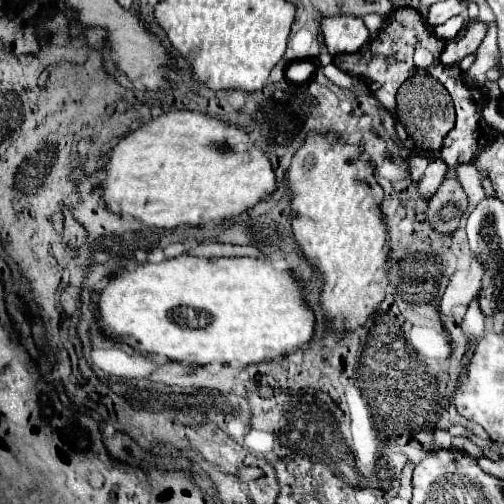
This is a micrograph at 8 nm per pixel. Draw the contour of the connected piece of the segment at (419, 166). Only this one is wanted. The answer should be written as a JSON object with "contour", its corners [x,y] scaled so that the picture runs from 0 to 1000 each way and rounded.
{"contour":[[[833,302],[833,306],[825,306],[825,310],[813,313],[813,345],[817,345],[821,361],[829,361],[837,353],[845,329],[849,329],[849,310],[845,306]]]}

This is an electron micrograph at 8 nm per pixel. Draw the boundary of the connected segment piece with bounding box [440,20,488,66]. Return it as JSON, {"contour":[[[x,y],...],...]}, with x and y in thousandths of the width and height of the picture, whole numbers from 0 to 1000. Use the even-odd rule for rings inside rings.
{"contour":[[[948,40],[948,48],[925,48],[909,63],[909,71],[897,75],[885,87],[885,95],[881,95],[877,111],[873,111],[877,127],[889,127],[889,131],[893,127],[909,127],[917,115],[925,115],[929,107],[944,103],[948,91],[952,91],[952,83],[960,79],[964,63],[968,63],[968,48],[960,48],[952,40]]]}

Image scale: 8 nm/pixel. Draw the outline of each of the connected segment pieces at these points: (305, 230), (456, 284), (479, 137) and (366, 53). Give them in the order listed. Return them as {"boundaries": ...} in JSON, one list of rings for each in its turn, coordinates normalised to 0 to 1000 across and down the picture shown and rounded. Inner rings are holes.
{"boundaries":[[[[631,262],[631,270],[615,270],[615,278],[591,294],[591,306],[583,306],[571,333],[571,369],[579,377],[583,472],[599,488],[603,504],[623,520],[623,536],[643,552],[643,571],[635,579],[643,627],[675,655],[706,655],[722,647],[766,587],[774,540],[766,500],[770,460],[754,417],[762,377],[742,353],[742,325],[718,317],[718,294],[710,286],[690,286]]],[[[944,504],[933,508],[933,520],[929,528],[921,532],[909,532],[901,540],[901,548],[893,552],[893,563],[877,587],[877,603],[873,603],[873,619],[881,627],[893,623],[893,615],[905,607],[905,603],[921,603],[929,607],[944,579],[952,575],[952,560],[956,560],[956,524],[952,516],[944,512]]],[[[901,202],[909,222],[909,238],[901,246],[901,262],[885,270],[877,282],[877,317],[901,337],[917,321],[933,321],[948,302],[948,290],[960,286],[960,250],[956,250],[956,218],[952,210],[933,202]]],[[[750,71],[734,83],[734,91],[702,103],[702,107],[671,107],[663,111],[663,127],[671,127],[679,139],[690,139],[702,151],[718,151],[730,159],[730,167],[738,171],[738,179],[746,183],[746,194],[754,198],[754,206],[762,214],[770,214],[774,222],[782,222],[782,206],[786,206],[786,183],[798,171],[802,159],[810,159],[813,151],[821,151],[825,143],[845,143],[845,139],[829,139],[817,123],[817,107],[825,99],[821,79],[750,79]]]]}

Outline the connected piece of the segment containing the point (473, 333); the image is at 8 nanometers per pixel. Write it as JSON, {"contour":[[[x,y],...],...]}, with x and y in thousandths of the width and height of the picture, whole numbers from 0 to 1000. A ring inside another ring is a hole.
{"contour":[[[944,587],[944,595],[929,607],[929,619],[925,619],[921,639],[917,639],[917,655],[921,655],[921,663],[925,663],[929,671],[952,675],[960,651],[964,651],[964,627],[956,627],[952,599],[948,599],[948,587]]]}

